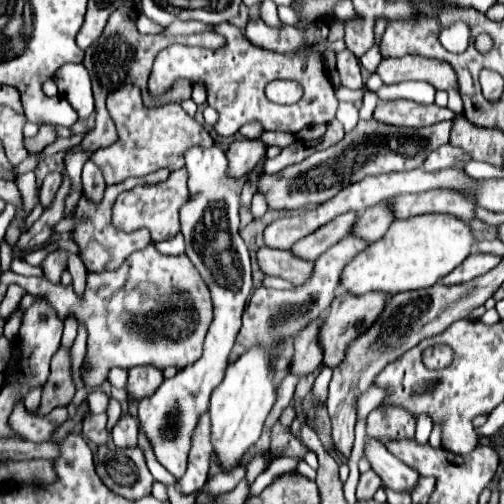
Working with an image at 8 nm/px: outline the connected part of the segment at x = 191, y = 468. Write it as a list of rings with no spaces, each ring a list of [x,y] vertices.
[[[205,414],[199,418],[199,428],[195,430],[187,472],[177,482],[177,490],[181,494],[195,494],[205,486],[213,456],[215,456],[215,450],[211,444],[211,422],[209,422],[209,414]]]

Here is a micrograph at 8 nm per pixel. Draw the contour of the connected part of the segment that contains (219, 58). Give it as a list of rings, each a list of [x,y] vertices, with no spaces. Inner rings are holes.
[[[217,24],[215,32],[227,38],[227,48],[223,50],[205,50],[191,48],[181,44],[171,44],[155,58],[153,72],[149,78],[149,94],[153,98],[161,98],[177,78],[185,78],[191,84],[203,84],[207,88],[207,104],[219,112],[219,120],[215,124],[215,132],[219,136],[233,136],[243,124],[251,120],[259,120],[265,130],[297,134],[299,130],[315,124],[329,124],[335,118],[337,98],[333,84],[329,82],[321,56],[305,54],[299,50],[295,54],[275,54],[251,44],[239,28],[233,24]],[[273,80],[295,80],[303,86],[303,96],[299,102],[291,106],[279,106],[265,96],[265,86]]]

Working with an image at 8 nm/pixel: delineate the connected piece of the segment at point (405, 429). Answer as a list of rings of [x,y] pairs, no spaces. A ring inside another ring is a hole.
[[[401,406],[375,408],[367,416],[367,436],[379,440],[399,440],[415,436],[415,416]]]

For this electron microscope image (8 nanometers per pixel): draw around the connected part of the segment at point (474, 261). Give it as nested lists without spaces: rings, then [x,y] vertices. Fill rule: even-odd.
[[[471,254],[471,256],[467,256],[467,260],[463,260],[463,264],[459,264],[459,268],[455,268],[455,272],[451,272],[443,278],[443,284],[469,282],[469,280],[481,276],[483,272],[489,272],[491,268],[495,268],[495,264],[499,264],[499,262],[501,262],[501,258],[495,254]]]

